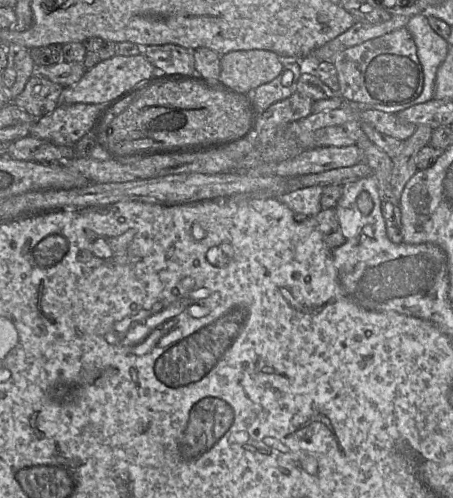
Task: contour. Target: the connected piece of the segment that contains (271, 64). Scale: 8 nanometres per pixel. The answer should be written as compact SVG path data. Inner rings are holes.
M267 50L233 51L221 56L221 85L246 96L280 75L282 58Z

